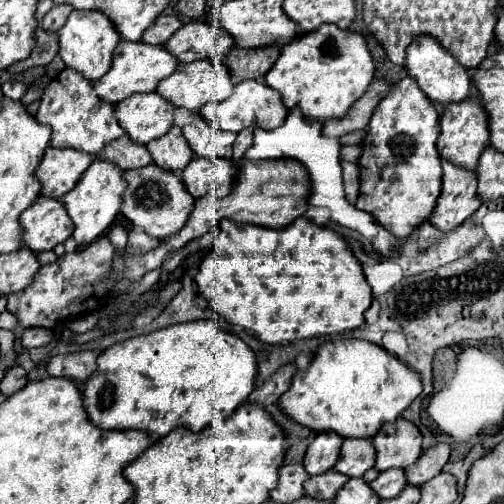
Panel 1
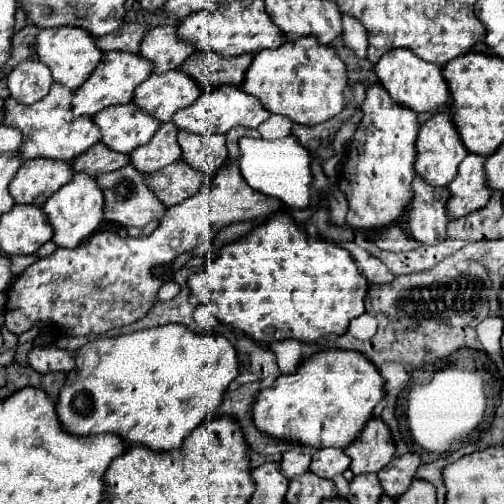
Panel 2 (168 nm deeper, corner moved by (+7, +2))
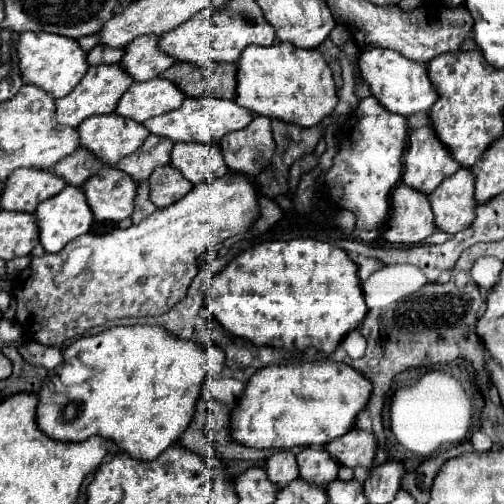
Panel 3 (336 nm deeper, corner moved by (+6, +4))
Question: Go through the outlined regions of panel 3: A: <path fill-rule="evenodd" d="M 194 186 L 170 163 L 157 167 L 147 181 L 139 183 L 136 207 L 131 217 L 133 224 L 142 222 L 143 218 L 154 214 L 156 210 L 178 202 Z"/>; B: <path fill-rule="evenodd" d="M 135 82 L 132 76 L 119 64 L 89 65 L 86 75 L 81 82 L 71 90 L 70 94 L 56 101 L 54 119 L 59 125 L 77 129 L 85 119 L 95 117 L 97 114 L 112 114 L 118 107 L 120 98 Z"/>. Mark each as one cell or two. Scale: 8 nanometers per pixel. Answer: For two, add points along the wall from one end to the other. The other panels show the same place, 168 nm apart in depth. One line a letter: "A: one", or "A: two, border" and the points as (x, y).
A: two, border (147, 181), (149, 199), (159, 208)
B: one

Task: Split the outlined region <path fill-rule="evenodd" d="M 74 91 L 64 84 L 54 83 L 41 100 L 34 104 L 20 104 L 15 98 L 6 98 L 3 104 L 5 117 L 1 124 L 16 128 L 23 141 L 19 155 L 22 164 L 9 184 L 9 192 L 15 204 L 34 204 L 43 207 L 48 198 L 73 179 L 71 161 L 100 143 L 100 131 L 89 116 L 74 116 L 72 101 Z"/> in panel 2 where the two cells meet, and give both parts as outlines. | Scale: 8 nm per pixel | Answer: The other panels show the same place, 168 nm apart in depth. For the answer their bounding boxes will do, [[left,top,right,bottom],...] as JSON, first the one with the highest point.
[[1,83,100,163],[9,158,73,207]]

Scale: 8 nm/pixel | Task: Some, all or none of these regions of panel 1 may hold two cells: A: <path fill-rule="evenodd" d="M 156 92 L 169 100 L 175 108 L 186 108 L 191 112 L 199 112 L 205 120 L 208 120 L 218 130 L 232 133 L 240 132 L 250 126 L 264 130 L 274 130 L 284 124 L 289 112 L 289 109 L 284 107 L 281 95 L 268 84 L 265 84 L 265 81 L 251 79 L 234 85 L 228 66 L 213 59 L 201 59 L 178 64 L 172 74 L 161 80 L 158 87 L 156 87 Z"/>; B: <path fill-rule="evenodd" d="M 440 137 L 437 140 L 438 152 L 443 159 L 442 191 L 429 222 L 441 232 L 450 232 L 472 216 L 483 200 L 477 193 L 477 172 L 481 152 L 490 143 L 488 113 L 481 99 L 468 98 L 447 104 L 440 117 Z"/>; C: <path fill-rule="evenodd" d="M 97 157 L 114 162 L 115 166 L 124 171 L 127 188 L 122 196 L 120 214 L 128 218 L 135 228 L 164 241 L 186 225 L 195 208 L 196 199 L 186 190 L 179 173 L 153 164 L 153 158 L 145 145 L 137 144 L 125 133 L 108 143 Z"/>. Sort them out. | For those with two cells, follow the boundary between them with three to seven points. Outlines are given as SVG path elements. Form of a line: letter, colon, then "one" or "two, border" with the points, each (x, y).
A: two, border (235, 85), (227, 97), (218, 102), (207, 103), (199, 111)
B: two, border (443, 159), (449, 159), (474, 171)
C: two, border (152, 163), (138, 167), (124, 171)

